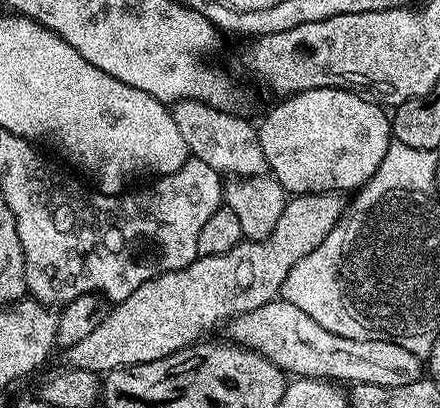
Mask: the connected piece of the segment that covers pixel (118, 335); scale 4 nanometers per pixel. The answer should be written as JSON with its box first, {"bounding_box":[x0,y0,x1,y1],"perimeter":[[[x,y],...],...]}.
{"bounding_box":[65,190,347,376],"perimeter":[[[337,190],[291,197],[284,212],[280,212],[276,228],[264,241],[243,240],[224,256],[199,256],[184,268],[140,284],[132,296],[117,303],[100,320],[89,336],[65,347],[65,365],[102,376],[108,370],[148,364],[195,345],[221,322],[229,324],[244,312],[275,301],[282,293],[284,280],[288,280],[288,272],[324,244],[328,232],[336,228],[347,209],[347,195]]]}

